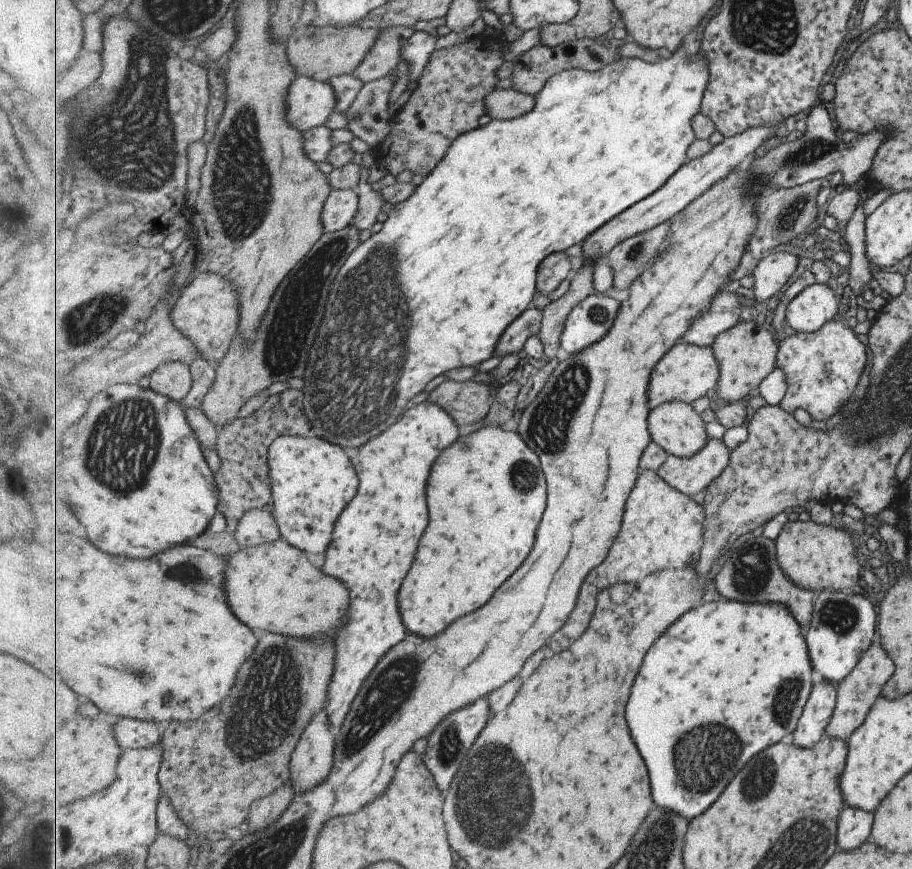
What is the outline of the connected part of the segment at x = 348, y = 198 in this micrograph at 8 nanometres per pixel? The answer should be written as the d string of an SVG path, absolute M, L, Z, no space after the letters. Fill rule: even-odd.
M356 188L332 190L325 204L321 222L326 232L337 232L353 222L360 206L360 195Z

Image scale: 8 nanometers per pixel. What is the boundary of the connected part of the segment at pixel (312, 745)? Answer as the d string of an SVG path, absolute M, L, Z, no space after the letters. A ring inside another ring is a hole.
M323 709L305 730L289 764L291 776L288 781L295 786L295 794L311 790L331 774L333 754L333 726L329 714Z

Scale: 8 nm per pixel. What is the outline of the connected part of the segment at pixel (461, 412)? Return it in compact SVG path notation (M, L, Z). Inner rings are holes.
M445 380L426 399L445 408L457 426L482 421L491 410L492 386L481 382Z

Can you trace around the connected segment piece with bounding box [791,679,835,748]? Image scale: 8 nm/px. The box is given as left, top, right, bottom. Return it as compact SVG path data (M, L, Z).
M819 679L813 684L812 694L791 737L795 746L811 748L821 738L834 709L833 698L835 690L829 682Z

